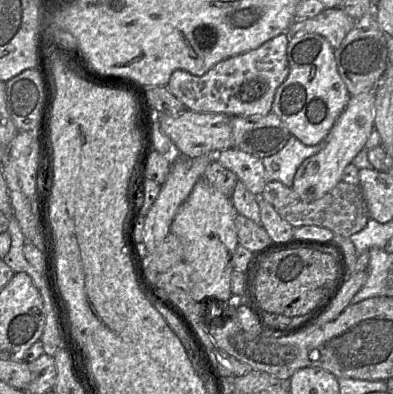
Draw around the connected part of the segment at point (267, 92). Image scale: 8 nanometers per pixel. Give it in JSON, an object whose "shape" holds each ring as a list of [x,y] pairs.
{"shape":[[[283,32],[256,49],[218,62],[201,76],[177,69],[166,87],[191,111],[246,117],[266,115],[271,112],[276,89],[289,73],[286,55],[289,39],[289,33]]]}

